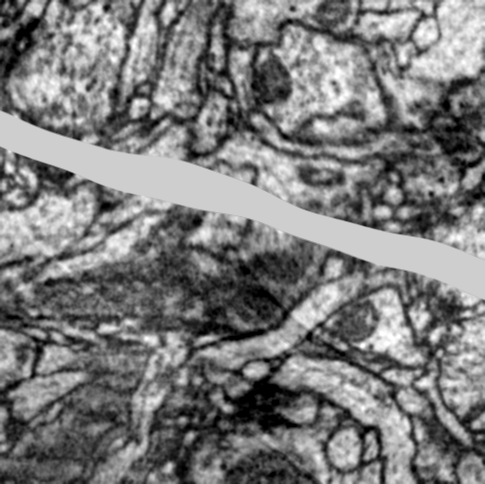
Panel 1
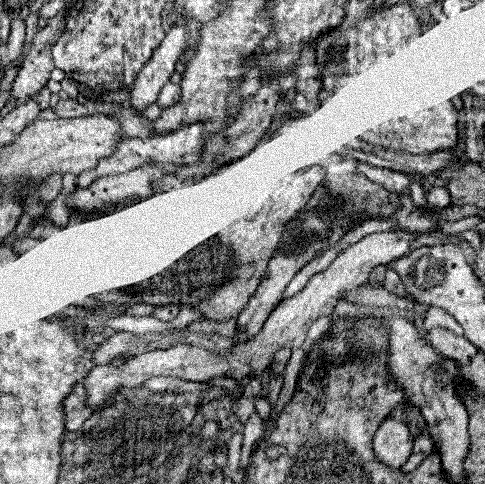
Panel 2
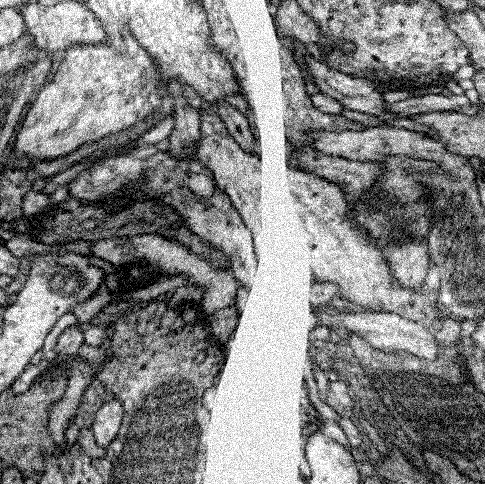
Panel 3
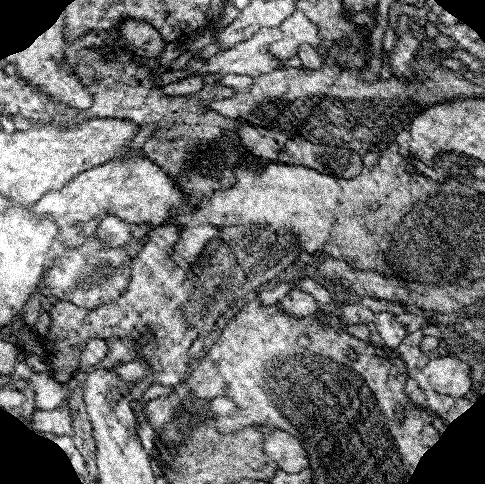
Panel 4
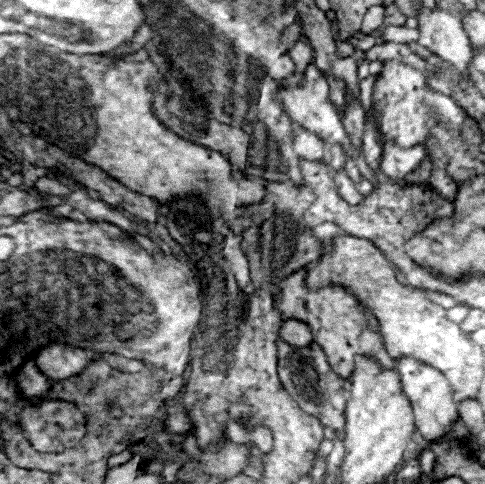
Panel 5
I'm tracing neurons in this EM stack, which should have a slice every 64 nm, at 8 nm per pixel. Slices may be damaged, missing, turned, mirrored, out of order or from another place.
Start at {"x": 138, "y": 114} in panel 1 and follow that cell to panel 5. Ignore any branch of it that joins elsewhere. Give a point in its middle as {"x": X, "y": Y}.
{"x": 346, "y": 188}

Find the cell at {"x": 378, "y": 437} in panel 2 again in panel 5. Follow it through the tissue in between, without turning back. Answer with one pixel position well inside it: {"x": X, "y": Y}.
{"x": 56, "y": 360}

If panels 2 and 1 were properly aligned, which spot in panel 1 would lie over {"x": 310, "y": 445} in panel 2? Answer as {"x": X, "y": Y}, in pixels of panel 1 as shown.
{"x": 256, "y": 442}

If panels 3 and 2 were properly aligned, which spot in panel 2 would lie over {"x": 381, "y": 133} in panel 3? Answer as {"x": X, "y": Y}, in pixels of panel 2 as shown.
{"x": 135, "y": 143}

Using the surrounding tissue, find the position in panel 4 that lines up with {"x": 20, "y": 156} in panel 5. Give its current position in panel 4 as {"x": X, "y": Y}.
{"x": 444, "y": 314}

